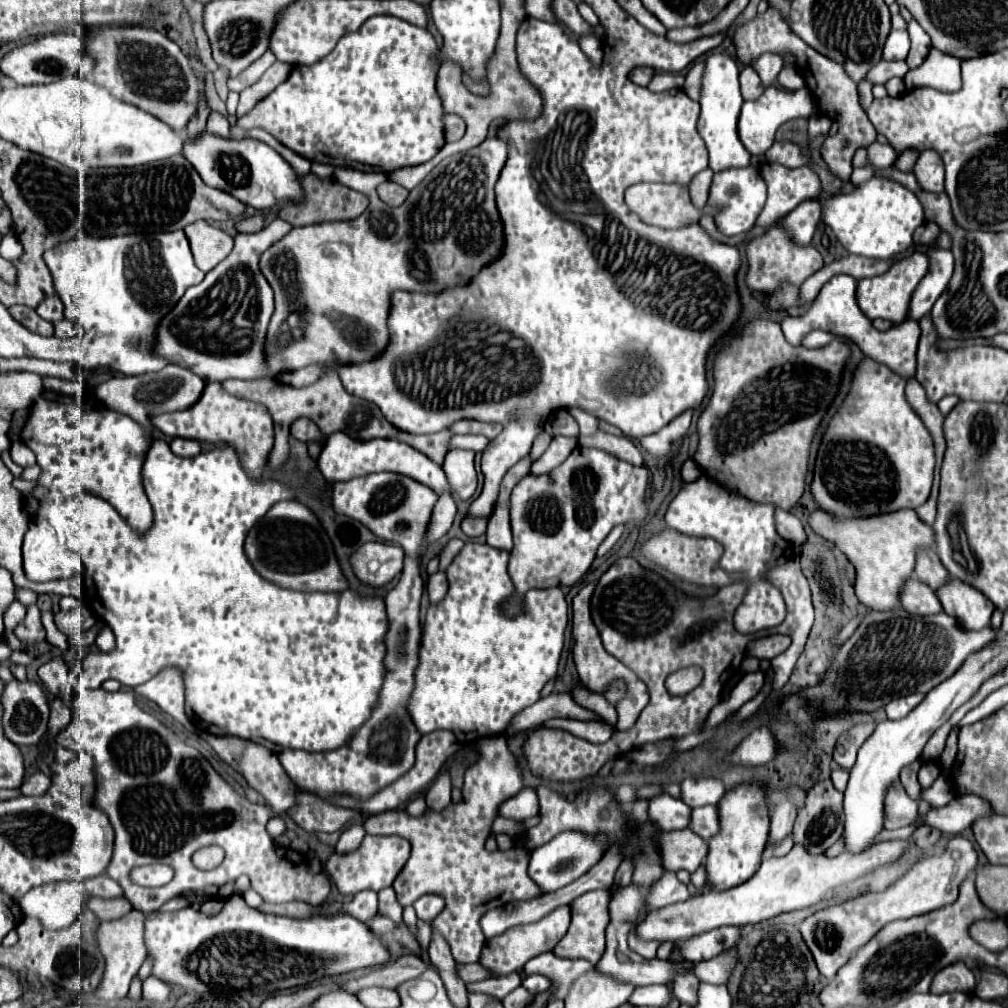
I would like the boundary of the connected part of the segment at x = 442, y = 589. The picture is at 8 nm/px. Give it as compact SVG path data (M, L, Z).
M435 573L429 577L429 583L427 583L427 591L429 591L429 601L431 605L439 603L445 595L447 595L447 577L445 573Z

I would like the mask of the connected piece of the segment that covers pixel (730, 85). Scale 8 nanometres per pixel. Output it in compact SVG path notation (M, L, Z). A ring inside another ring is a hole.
M711 53L707 57L707 67L703 75L703 91L701 91L701 115L697 123L697 131L703 137L707 149L709 149L709 167L713 171L723 171L731 167L747 167L751 155L743 147L737 135L737 119L743 105L743 97L739 91L739 65L735 59Z

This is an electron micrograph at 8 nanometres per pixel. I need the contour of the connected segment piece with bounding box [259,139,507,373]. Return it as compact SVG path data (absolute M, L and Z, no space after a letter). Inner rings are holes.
M499 139L487 141L493 141L489 147L495 149L487 149L487 155L481 155L479 149L471 149L447 157L445 161L451 161L451 165L443 165L443 187L441 181L435 181L433 169L425 181L409 191L409 197L399 207L389 207L377 197L377 186L388 179L385 173L335 168L337 181L369 197L365 213L351 221L325 221L295 227L259 257L259 269L275 291L275 311L265 337L265 359L271 373L293 371L309 363L331 367L333 363L357 363L377 357L387 345L387 309L393 289L435 293L447 285L463 285L471 281L483 265L499 257L503 249L503 223L495 207L493 187L507 161L507 145L499 145ZM487 159L493 159L499 167L487 165Z

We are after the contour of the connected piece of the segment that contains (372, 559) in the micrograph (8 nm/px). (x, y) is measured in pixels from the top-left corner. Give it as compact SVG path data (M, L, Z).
M365 543L349 557L357 579L371 587L387 585L403 571L403 561L405 551L399 545L389 543Z

